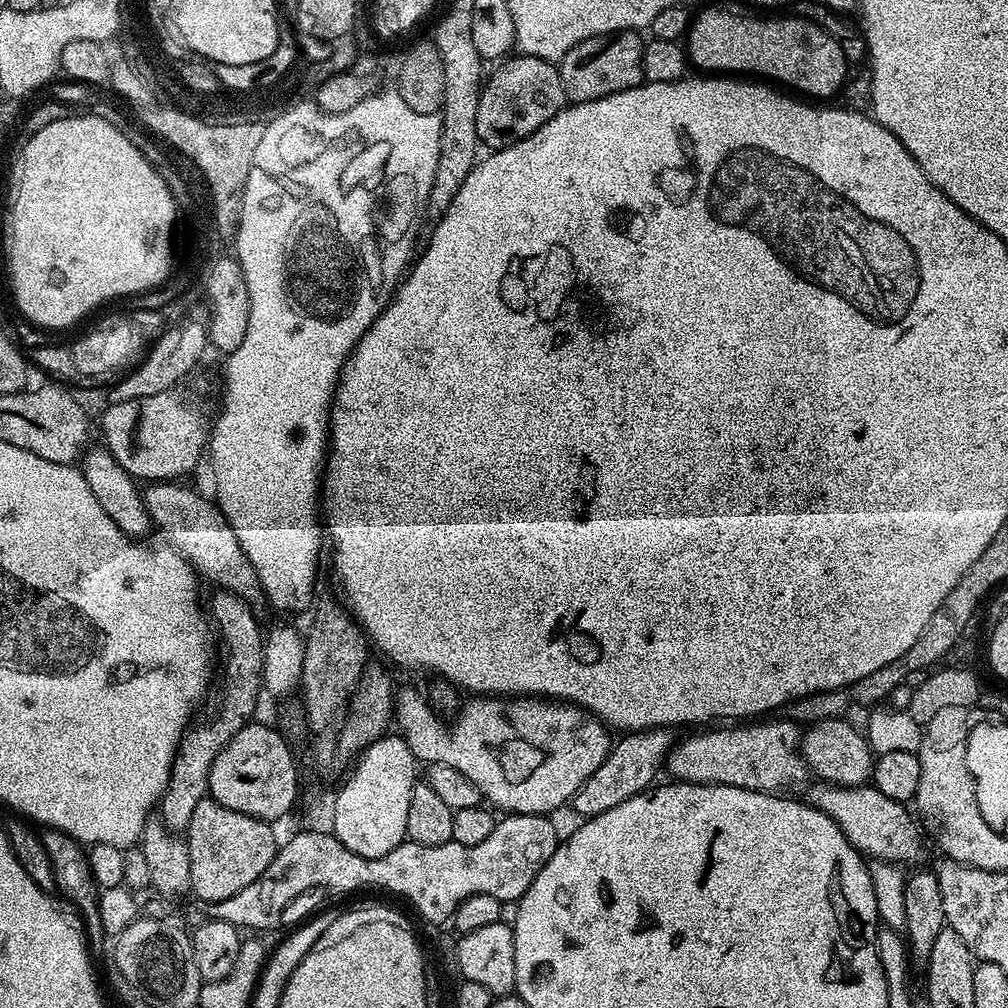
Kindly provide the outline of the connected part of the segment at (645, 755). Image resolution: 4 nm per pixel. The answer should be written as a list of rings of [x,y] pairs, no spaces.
[[[669,727],[667,728],[645,728],[642,731],[625,733],[613,745],[608,756],[603,760],[602,766],[598,768],[573,796],[570,804],[575,810],[582,814],[581,817],[597,816],[613,809],[626,798],[634,797],[638,793],[651,787],[655,781],[655,774],[660,766],[665,763],[669,750],[676,742],[676,737]]]

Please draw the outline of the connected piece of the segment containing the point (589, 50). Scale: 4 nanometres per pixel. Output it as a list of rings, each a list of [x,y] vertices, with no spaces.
[[[636,30],[607,32],[578,42],[578,46],[571,48],[558,61],[565,97],[569,101],[581,104],[639,86],[644,80],[642,54],[645,46],[645,41],[640,40],[640,36],[641,33]]]

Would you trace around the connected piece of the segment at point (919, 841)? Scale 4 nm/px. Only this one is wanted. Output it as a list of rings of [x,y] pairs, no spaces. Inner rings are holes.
[[[816,782],[809,790],[806,800],[812,807],[825,812],[840,827],[852,847],[865,857],[897,866],[907,866],[906,864],[918,863],[924,856],[925,837],[913,813],[908,813],[904,809],[907,807],[901,801],[886,798],[886,794],[879,792],[875,786],[843,788],[840,784]]]

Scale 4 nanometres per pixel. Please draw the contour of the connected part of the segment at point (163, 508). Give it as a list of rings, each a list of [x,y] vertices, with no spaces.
[[[154,482],[143,491],[144,505],[151,523],[164,532],[169,545],[183,554],[197,573],[232,591],[249,604],[263,601],[264,593],[256,571],[238,544],[234,530],[226,522],[219,505],[214,500],[202,498],[189,485],[180,482]]]

